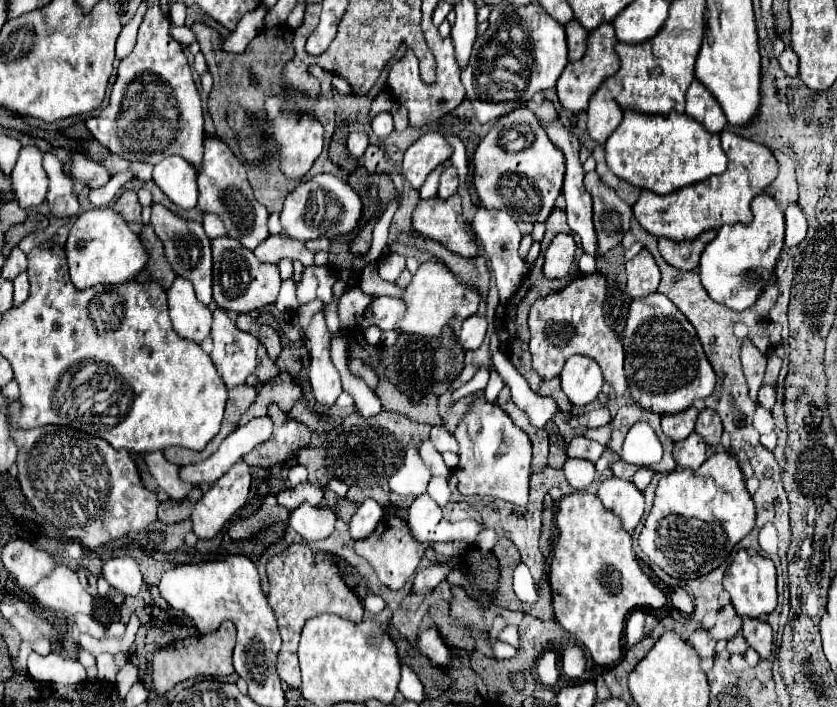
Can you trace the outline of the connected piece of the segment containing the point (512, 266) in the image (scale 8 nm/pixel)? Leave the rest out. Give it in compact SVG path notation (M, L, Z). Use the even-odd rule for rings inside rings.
M483 206L477 208L477 214L475 214L471 226L473 226L475 236L483 244L483 248L487 252L487 258L491 260L491 268L493 268L493 274L495 274L495 280L497 280L501 302L505 304L517 292L523 276L527 274L527 268L525 268L527 264L517 254L519 242L521 242L519 226L517 226L517 222L509 214L505 214L505 210L487 210Z

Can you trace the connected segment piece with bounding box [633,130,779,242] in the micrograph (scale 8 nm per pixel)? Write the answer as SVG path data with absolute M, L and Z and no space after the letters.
M731 130L721 132L721 148L727 154L727 170L721 176L709 176L697 184L671 192L667 196L659 196L655 192L643 190L639 200L635 202L635 218L639 224L653 236L671 238L677 242L695 240L701 232L713 228L721 228L725 224L749 224L751 222L751 200L761 194L777 176L779 164L771 150L763 144L747 140Z

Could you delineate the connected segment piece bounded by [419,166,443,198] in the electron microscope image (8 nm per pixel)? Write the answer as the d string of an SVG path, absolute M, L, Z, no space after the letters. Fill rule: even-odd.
M439 166L435 172L429 174L427 182L425 182L423 188L419 190L419 192L421 192L421 198L433 198L433 196L437 196L437 182L439 182L439 174L441 174L441 170L443 170L443 166Z

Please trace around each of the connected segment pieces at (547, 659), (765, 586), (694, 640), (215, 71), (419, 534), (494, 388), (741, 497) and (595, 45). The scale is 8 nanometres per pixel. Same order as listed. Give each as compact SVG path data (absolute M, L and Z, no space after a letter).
M545 652L537 660L537 674L539 674L539 682L543 682L543 678L559 678L557 654L555 652Z
M739 550L731 566L725 570L723 588L731 594L731 604L741 618L759 618L763 614L771 614L777 606L775 564L757 552Z
M695 630L691 636L689 636L691 644L695 646L695 650L699 652L701 658L711 658L715 654L715 640L709 638L709 632L707 630Z
M195 22L191 26L191 30L197 36L197 42L201 46L201 52L205 54L209 72L213 76L213 90L209 94L207 106L209 106L209 114L213 118L217 136L229 144L231 140L231 130L227 128L225 122L225 106L229 102L241 102L247 108L261 108L267 100L267 96L277 92L277 84L281 82L283 76L283 66L293 60L293 32L287 26L277 26L277 28L265 28L263 32L259 32L247 46L245 54L225 54L219 50L219 32Z
M417 496L407 510L407 522L413 536L419 542L449 542L449 540L467 540L473 542L475 536L485 528L475 520L447 522L441 514L439 504L429 496Z
M491 372L491 378L489 378L489 384L487 384L487 388L485 388L485 396L487 396L487 400L495 400L497 398L497 394L501 392L501 388L503 388L505 384L503 384L503 380L501 380L501 376L497 374L497 372Z
M715 452L701 464L701 468L697 468L697 472L681 468L673 470L671 474L665 474L659 480L655 490L655 504L641 530L639 546L671 578L693 580L719 568L729 558L735 544L741 538L745 538L753 530L753 526L755 526L755 504L745 488L745 478L737 460L729 452Z
M601 24L599 28L589 32L585 56L581 60L577 60L577 62L567 64L563 74L557 80L557 96L559 96L559 102L561 102L563 108L567 108L571 112L587 110L591 94L599 88L599 84L605 78L613 76L615 70L619 68L619 58L615 54L615 44L617 44L617 38L615 38L615 30L613 30L611 24Z

